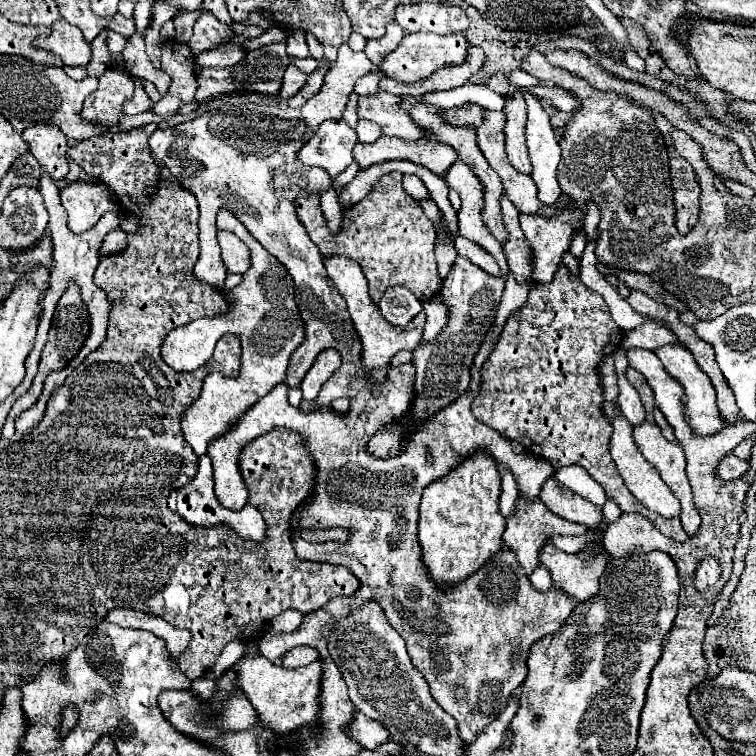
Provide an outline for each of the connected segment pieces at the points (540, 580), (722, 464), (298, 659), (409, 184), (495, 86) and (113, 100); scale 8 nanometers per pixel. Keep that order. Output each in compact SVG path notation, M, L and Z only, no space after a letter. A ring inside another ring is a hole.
M539 564L539 566L533 570L533 574L529 576L529 580L531 580L531 582L535 584L535 588L539 588L539 590L547 590L547 588L553 584L549 568L545 568L543 564Z
M729 454L719 462L716 474L720 479L729 481L743 476L748 468L749 464L747 461L741 460L733 454Z
M299 646L299 648L295 648L295 650L291 650L291 652L287 652L283 656L281 666L285 666L285 668L301 668L305 664L311 664L313 660L317 660L317 652L313 648L309 648L309 646Z
M403 176L403 188L405 188L405 192L407 192L413 200L417 200L417 202L429 200L429 192L427 192L425 184L421 184L421 182L417 180L417 176Z
M495 74L495 76L491 76L487 82L485 82L491 90L495 90L495 92L499 92L499 94L509 94L509 84L507 84L507 80L505 80L505 74Z
M107 69L98 78L99 88L85 100L81 116L103 126L115 126L123 116L121 104L127 102L134 93L134 81L123 69Z

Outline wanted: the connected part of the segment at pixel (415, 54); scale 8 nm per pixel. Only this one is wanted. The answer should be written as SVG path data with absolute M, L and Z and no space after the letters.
M409 34L401 40L401 44L385 56L381 70L391 76L397 82L419 82L429 78L433 72L437 72L443 66L449 64L463 64L469 54L469 42L461 34L449 34L449 36L437 36L437 34Z

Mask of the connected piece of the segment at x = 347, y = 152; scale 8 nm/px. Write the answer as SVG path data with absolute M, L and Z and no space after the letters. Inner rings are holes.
M325 120L315 136L299 150L299 160L329 172L331 182L353 162L355 130L345 120Z

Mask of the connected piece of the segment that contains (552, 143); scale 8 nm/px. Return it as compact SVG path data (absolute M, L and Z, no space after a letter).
M523 94L529 110L527 118L527 148L529 148L529 158L531 158L531 178L537 184L537 198L545 206L557 206L557 198L561 196L561 188L557 184L557 164L561 158L559 144L555 140L555 132L549 124L549 116L541 108L539 98L531 94Z

